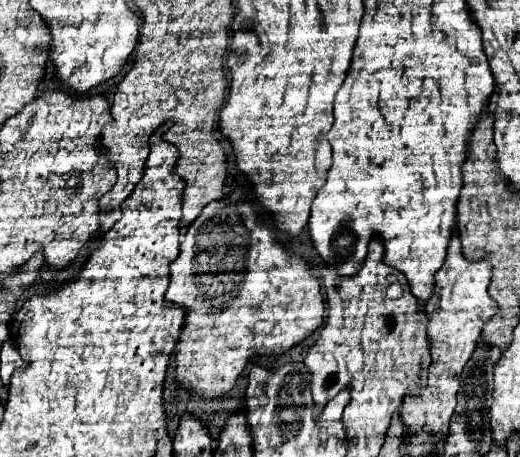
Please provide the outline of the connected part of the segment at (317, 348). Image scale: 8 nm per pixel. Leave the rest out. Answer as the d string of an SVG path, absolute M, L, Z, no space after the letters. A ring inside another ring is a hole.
M372 239L368 247L368 255L364 265L354 277L320 277L328 295L328 319L322 327L320 339L310 349L308 359L304 359L304 365L310 373L310 389L312 389L312 401L314 401L314 417L320 415L324 405L336 397L340 391L350 389L350 403L344 409L344 427L350 439L382 439L386 437L386 431L390 427L390 419L394 417L396 409L400 407L402 399L406 395L416 393L416 389L422 389L426 385L426 375L430 367L430 351L428 351L428 337L426 337L426 313L416 311L416 297L410 293L410 285L406 277L388 265L382 263L384 247L380 239ZM394 273L396 281L402 287L402 297L388 299L386 289L390 285L388 275Z

